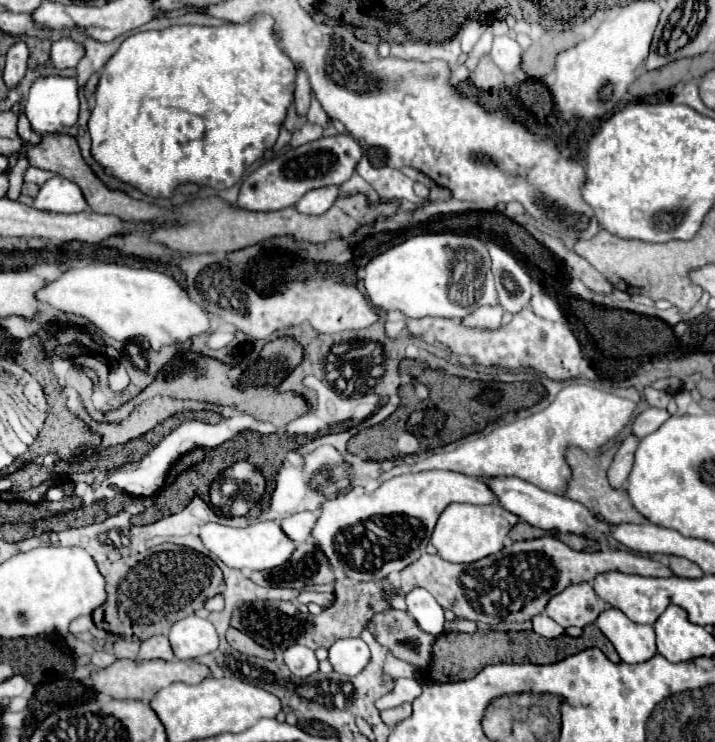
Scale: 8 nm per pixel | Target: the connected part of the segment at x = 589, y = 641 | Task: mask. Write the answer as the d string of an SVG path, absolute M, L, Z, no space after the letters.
M591 624L585 628L583 636L571 638L567 634L561 634L559 638L543 638L535 634L533 630L519 630L519 632L493 632L493 630L479 630L473 634L457 632L457 634L439 634L435 638L433 650L431 650L431 664L429 668L421 674L423 682L459 682L473 678L477 672L481 672L489 664L499 664L499 662L531 662L531 664L553 664L559 662L567 656L573 656L581 650L587 648L599 648L603 650L613 662L619 662L619 656L613 648L613 644L603 636L603 632Z

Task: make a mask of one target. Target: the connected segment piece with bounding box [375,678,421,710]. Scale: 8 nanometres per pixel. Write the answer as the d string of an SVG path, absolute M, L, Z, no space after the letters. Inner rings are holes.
M397 678L395 688L387 694L375 700L375 708L385 710L385 708L395 708L403 702L413 702L421 694L421 684L415 678Z

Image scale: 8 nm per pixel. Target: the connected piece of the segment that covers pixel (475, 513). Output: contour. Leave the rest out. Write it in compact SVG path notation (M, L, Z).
M449 504L433 530L431 544L437 548L439 556L447 562L477 562L489 554L495 554L503 548L503 540L507 538L509 530L519 522L519 518L499 504L485 504L485 506L473 506L473 504Z

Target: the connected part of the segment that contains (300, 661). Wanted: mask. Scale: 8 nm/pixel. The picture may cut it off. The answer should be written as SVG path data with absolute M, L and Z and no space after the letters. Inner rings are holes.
M293 644L291 648L287 648L283 652L283 658L285 658L287 668L299 678L307 678L319 670L315 652L303 644Z

